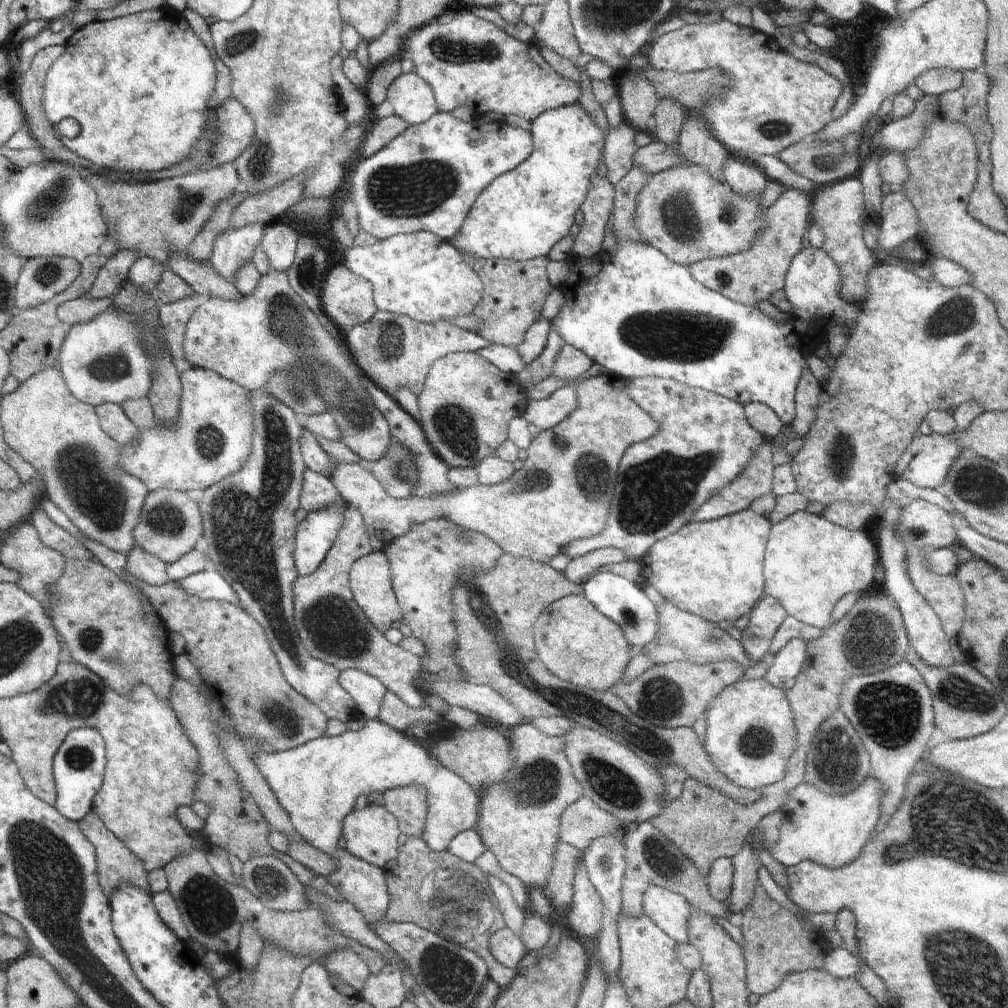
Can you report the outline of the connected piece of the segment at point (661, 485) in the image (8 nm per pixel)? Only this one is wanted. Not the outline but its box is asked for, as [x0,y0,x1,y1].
[561,376,766,560]

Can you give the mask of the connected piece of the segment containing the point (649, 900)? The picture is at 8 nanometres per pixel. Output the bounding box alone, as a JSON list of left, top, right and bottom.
[642,885,693,945]

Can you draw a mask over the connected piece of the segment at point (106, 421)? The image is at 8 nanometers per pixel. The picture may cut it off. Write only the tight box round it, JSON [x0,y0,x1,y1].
[95,403,139,446]

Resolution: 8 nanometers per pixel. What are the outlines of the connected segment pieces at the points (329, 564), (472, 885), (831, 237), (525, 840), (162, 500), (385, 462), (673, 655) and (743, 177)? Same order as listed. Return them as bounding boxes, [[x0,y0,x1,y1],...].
[[293,504,426,709],[383,833,518,989],[810,176,878,304],[476,724,582,898],[133,489,203,564],[370,444,417,499],[639,601,754,668],[723,154,768,198]]

